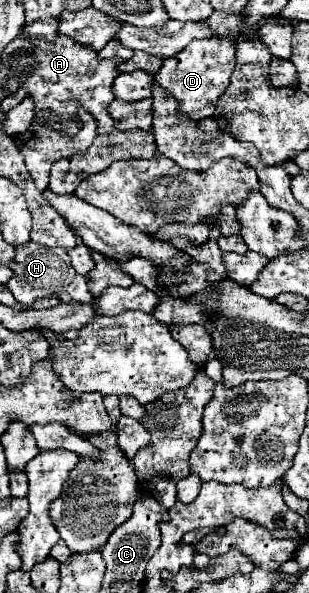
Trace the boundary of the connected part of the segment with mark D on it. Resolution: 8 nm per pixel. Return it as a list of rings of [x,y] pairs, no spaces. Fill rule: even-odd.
[[[208,37],[208,39],[194,39],[188,47],[176,53],[172,59],[164,59],[160,71],[156,73],[156,81],[172,91],[174,97],[180,99],[180,111],[190,119],[206,119],[212,117],[214,105],[226,89],[230,75],[236,65],[234,55],[234,41],[228,37]]]

